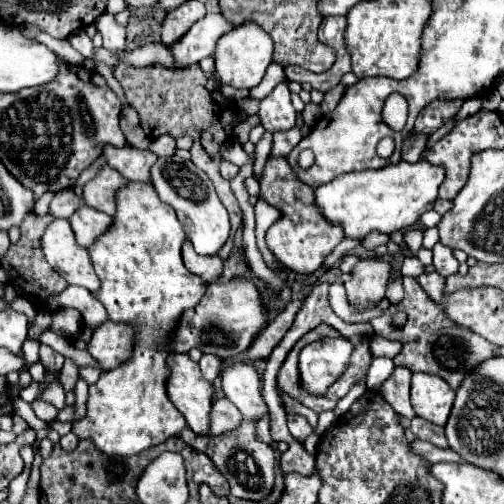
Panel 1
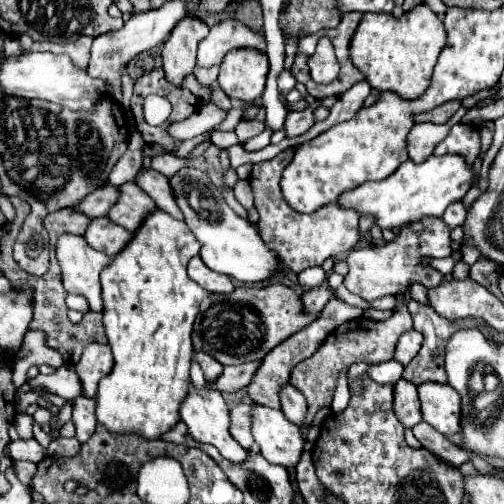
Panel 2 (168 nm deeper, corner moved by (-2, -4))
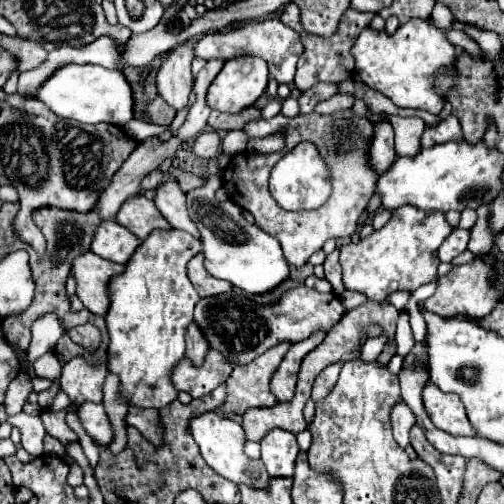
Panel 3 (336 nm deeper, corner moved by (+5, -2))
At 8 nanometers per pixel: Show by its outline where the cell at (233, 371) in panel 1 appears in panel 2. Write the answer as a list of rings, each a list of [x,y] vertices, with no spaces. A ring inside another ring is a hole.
[[[252,404],[254,426],[252,434],[262,450],[262,456],[278,466],[296,468],[300,454],[304,452],[304,438],[300,426],[288,422],[282,410]]]

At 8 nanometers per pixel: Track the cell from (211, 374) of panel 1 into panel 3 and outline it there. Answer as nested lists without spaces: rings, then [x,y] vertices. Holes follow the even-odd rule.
[[[189,324],[185,338],[187,338],[187,354],[185,354],[185,356],[187,356],[195,366],[201,366],[203,360],[205,360],[205,356],[207,356],[207,352],[209,352],[209,346],[207,346],[203,334],[199,332],[199,328],[197,328],[195,324]]]

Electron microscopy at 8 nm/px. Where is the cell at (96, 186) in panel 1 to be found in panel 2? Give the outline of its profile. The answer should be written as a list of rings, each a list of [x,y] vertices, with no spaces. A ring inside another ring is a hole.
[[[126,182],[120,186],[120,198],[116,206],[112,206],[108,218],[134,234],[152,210],[156,210],[154,200],[136,182]]]

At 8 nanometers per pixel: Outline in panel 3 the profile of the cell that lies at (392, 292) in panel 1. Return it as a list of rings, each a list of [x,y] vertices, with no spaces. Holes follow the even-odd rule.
[[[345,290],[339,298],[341,298],[345,310],[353,310],[353,308],[357,308],[357,306],[361,306],[361,304],[367,302],[365,296],[361,296],[361,294],[357,294],[357,292],[351,292],[351,290]]]

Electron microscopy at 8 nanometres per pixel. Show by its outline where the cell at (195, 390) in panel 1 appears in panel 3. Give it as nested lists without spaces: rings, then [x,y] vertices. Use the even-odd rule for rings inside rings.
[[[203,412],[201,416],[193,416],[189,418],[189,430],[193,440],[197,442],[201,456],[205,458],[205,462],[221,476],[225,476],[227,480],[235,482],[235,484],[247,484],[253,488],[265,488],[269,482],[269,474],[265,472],[265,466],[261,464],[261,460],[251,460],[245,452],[243,452],[243,428],[241,424],[229,420],[227,416],[213,412]]]

